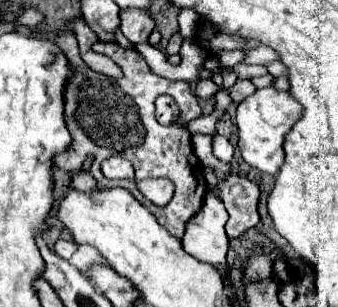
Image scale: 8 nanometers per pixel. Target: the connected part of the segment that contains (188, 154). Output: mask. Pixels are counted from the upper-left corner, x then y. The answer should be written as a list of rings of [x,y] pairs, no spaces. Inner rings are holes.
[[[41,32],[37,36],[53,38],[53,42],[57,42],[57,46],[61,46],[63,54],[69,58],[69,66],[73,70],[69,82],[65,82],[65,96],[63,96],[65,98],[65,124],[69,126],[73,142],[71,142],[69,150],[65,150],[63,154],[57,154],[53,158],[53,166],[57,166],[65,172],[73,172],[73,170],[79,170],[81,164],[85,162],[85,158],[91,156],[93,158],[91,172],[97,180],[97,186],[129,188],[133,192],[133,196],[153,212],[153,216],[157,218],[157,222],[163,228],[167,228],[173,236],[183,238],[185,224],[189,222],[189,218],[193,218],[193,214],[197,214],[197,210],[201,210],[201,204],[203,204],[203,198],[207,192],[205,178],[201,174],[201,164],[199,164],[197,156],[193,154],[189,132],[181,126],[161,126],[155,120],[153,102],[159,94],[169,94],[181,108],[181,120],[193,120],[193,118],[201,116],[199,100],[197,100],[197,96],[193,96],[189,82],[167,80],[167,78],[153,74],[153,70],[149,70],[147,62],[141,58],[141,54],[137,54],[137,50],[121,48],[115,42],[95,42],[93,50],[107,54],[123,70],[121,78],[109,78],[101,72],[93,72],[91,68],[87,68],[87,64],[79,58],[79,44],[73,34]],[[111,156],[127,158],[135,168],[135,178],[133,180],[107,180],[101,174],[99,164]],[[159,176],[165,176],[175,184],[175,194],[173,194],[171,202],[163,208],[157,208],[153,202],[149,202],[137,190],[139,180],[159,178]]]

